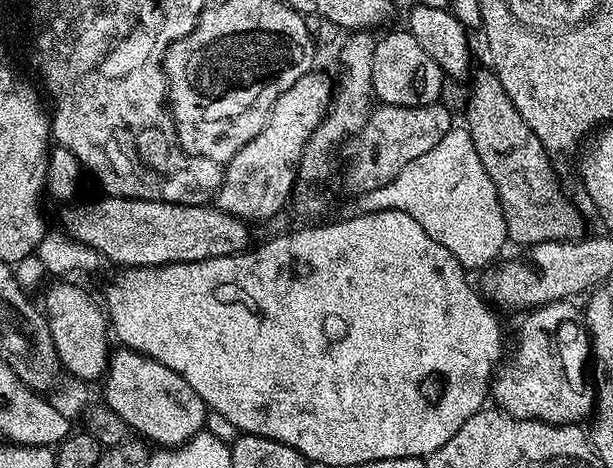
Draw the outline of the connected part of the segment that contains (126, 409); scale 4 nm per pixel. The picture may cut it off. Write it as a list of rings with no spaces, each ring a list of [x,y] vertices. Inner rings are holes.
[[[120,346],[117,349],[109,355],[108,371],[102,377],[103,403],[114,410],[133,433],[153,445],[179,448],[189,436],[198,435],[205,427],[210,409],[202,398],[198,398],[194,386],[154,358],[143,356],[133,348]]]

